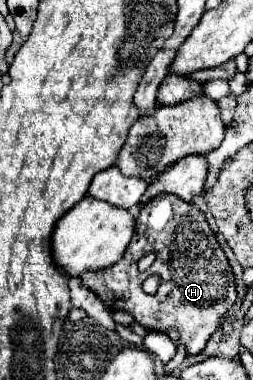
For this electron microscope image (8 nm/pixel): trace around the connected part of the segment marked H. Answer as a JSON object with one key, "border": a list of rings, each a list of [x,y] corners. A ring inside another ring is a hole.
{"border":[[[162,193],[158,199],[152,199],[140,209],[136,231],[124,257],[114,263],[114,267],[108,267],[102,273],[84,273],[80,279],[82,285],[94,291],[108,309],[130,311],[136,323],[144,327],[154,331],[176,327],[188,349],[188,355],[196,355],[204,349],[206,341],[222,325],[228,309],[236,299],[234,273],[216,237],[212,237],[204,213],[196,205],[184,203],[176,195],[166,193]],[[156,209],[162,209],[162,213],[156,215]],[[148,251],[154,251],[158,255],[156,263],[150,267],[150,273],[156,273],[160,277],[160,291],[156,295],[142,291],[146,273],[138,271],[138,259]]]}

